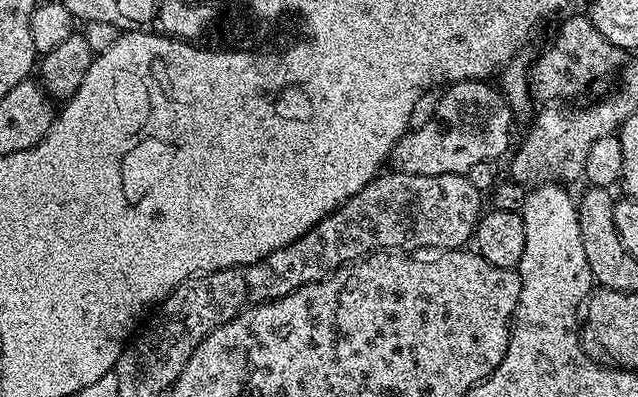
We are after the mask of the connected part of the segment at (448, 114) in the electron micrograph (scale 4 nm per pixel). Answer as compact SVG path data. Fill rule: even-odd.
M481 79L449 84L439 94L433 117L424 125L407 131L394 146L393 170L409 175L465 175L472 165L480 165L480 161L501 160L501 155L511 150L510 125L514 115L499 88L490 85Z

